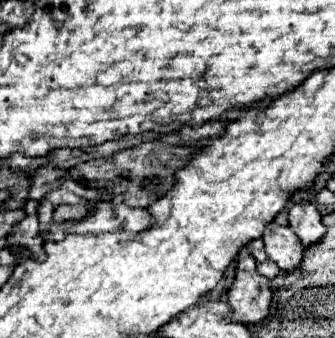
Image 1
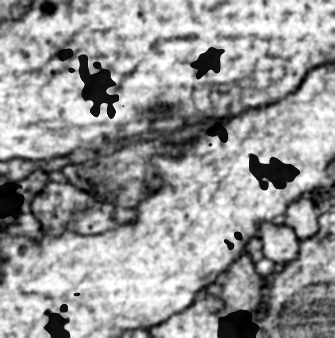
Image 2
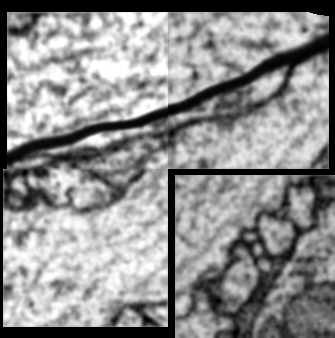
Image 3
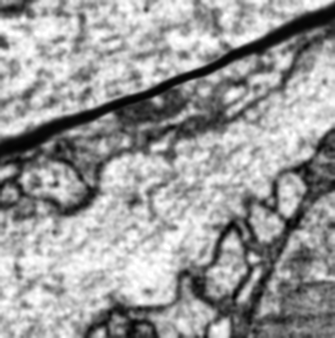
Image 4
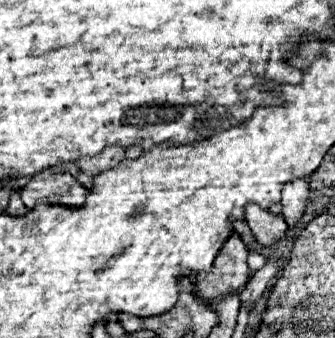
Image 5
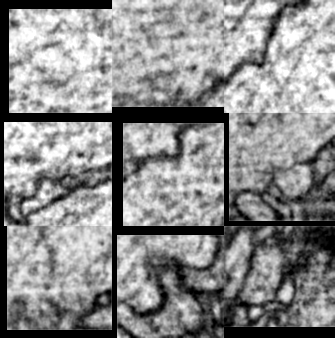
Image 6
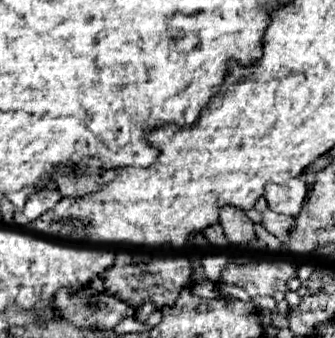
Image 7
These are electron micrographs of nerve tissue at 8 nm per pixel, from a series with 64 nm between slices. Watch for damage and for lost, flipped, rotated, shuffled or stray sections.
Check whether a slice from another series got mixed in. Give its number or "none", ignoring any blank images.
none

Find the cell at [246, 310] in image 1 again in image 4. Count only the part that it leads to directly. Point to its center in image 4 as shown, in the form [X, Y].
[231, 269]

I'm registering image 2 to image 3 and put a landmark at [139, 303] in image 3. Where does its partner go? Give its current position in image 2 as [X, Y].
[139, 323]

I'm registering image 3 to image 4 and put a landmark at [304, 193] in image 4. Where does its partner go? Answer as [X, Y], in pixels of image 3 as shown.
[312, 199]

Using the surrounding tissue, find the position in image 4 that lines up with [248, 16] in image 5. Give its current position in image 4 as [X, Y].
[255, 31]

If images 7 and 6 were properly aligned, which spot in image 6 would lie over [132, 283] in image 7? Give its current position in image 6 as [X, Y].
[134, 311]

